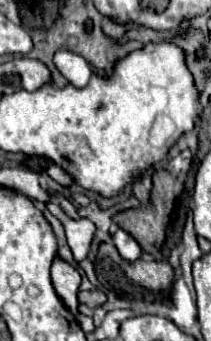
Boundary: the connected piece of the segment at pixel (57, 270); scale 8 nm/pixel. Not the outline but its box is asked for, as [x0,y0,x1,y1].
[52,258,80,314]

